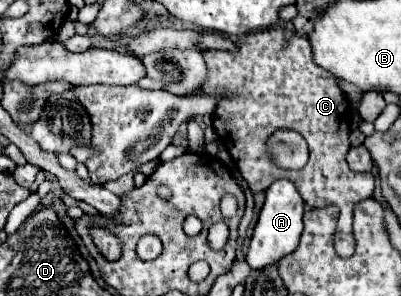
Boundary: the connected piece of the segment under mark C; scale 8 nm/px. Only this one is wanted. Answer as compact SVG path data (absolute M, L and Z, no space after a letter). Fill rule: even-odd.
M268 28L264 32L250 32L250 36L236 40L236 46L238 46L236 52L224 52L224 50L204 52L208 76L202 82L204 84L202 90L210 94L218 92L218 96L222 96L222 100L218 100L218 108L214 110L216 134L226 144L238 170L242 162L242 178L248 182L254 194L268 190L274 180L286 178L298 188L300 196L310 208L324 208L328 204L336 204L340 208L338 230L336 230L336 252L344 258L352 256L354 254L352 210L360 200L366 200L372 196L374 176L370 172L362 172L362 174L352 172L346 164L346 152L350 150L348 136L350 136L350 120L352 120L350 100L346 98L338 80L330 72L314 64L310 42L306 36L294 34L286 38L284 28ZM281 128L296 130L306 140L310 150L310 160L302 170L280 170L280 166L276 166L276 162L268 154L266 141L273 132Z

